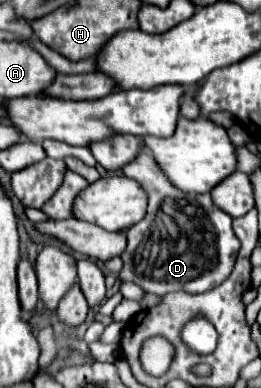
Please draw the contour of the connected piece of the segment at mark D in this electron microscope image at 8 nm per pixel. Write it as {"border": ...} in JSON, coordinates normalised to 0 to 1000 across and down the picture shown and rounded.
{"border":[[[536,394],[536,405],[467,441],[483,456],[529,466],[567,492],[567,549],[529,580],[483,595],[490,637],[467,652],[475,693],[460,698],[460,724],[506,724],[590,760],[628,760],[651,750],[774,755],[843,735],[881,709],[920,642],[920,621],[889,595],[889,559],[820,528],[805,497],[705,497],[667,487],[598,410],[567,394]]]}

